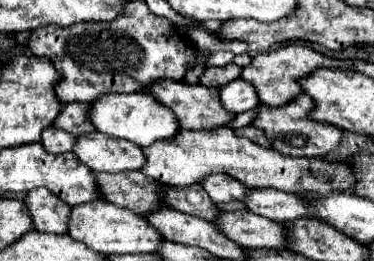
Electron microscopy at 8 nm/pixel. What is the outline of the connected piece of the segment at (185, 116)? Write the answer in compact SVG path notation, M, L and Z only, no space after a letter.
M161 81L161 85L153 85L149 91L155 99L163 101L181 121L183 129L193 129L193 131L213 131L217 127L227 127L233 119L235 113L229 113L219 99L217 89L209 89L205 85L189 85L183 81Z

